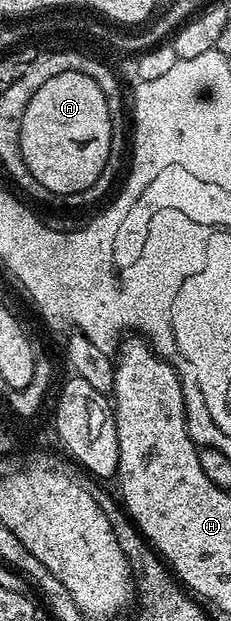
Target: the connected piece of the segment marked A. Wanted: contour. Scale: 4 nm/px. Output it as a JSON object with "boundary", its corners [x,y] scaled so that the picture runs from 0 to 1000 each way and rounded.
{"boundary":[[[268,116],[234,122],[234,129],[199,129],[199,135],[147,148],[147,161],[130,161],[113,187],[95,187],[87,243],[104,262],[147,283],[160,301],[212,304],[216,309],[320,311],[390,303],[459,267],[476,229],[481,190],[459,155],[442,155],[442,142],[424,142],[424,135],[355,116]]]}

